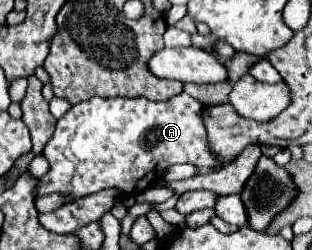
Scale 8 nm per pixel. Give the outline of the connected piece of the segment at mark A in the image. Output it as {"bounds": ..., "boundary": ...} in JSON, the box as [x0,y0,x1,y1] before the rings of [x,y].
{"bounds":[36,93,226,203],"boundary":[[[180,93],[170,97],[168,101],[148,101],[144,97],[92,97],[72,109],[58,121],[54,137],[46,143],[42,155],[50,163],[50,171],[38,179],[36,197],[60,193],[66,203],[82,199],[86,195],[94,195],[102,189],[116,189],[120,195],[136,195],[156,183],[162,181],[162,173],[174,163],[192,163],[196,167],[220,169],[226,163],[210,151],[208,133],[202,121],[202,103],[196,103],[190,95]]]}

